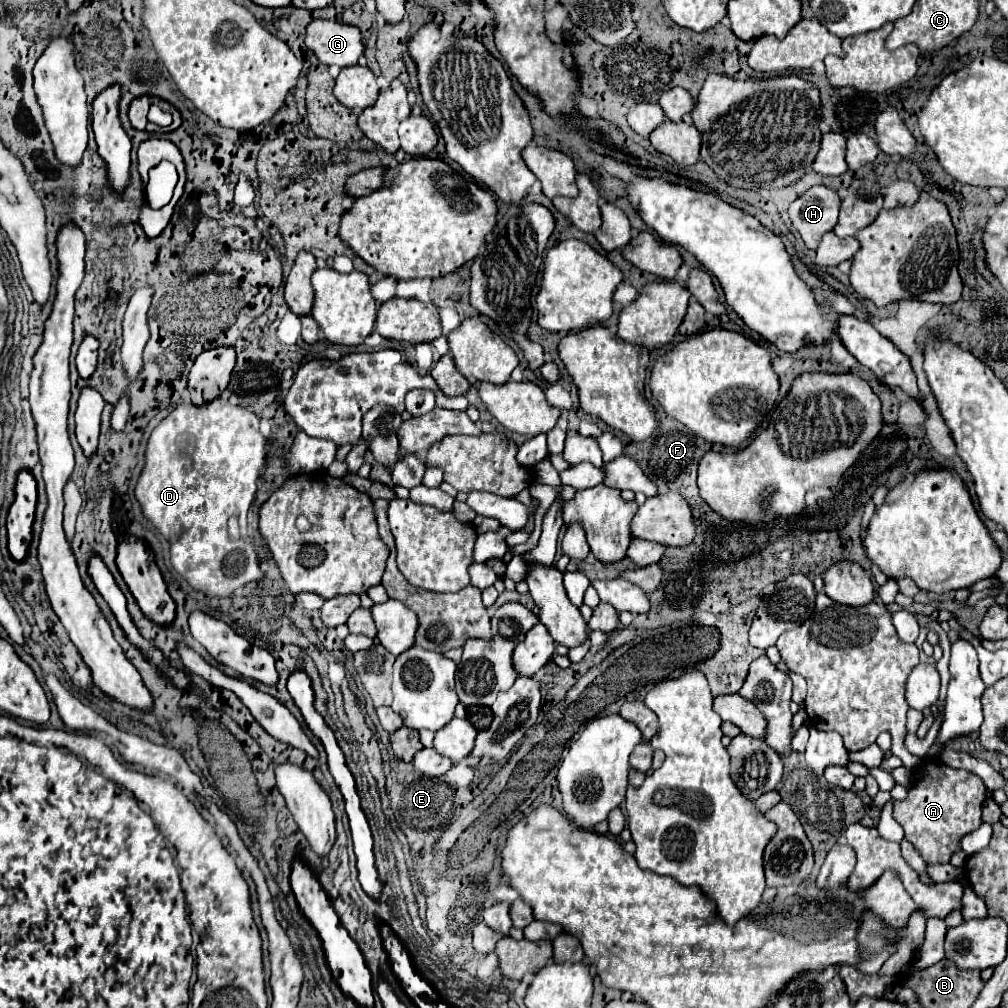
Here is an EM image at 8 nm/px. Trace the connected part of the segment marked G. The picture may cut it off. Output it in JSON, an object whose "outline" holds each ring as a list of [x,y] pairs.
{"outline":[[[314,20],[306,30],[306,46],[326,66],[354,66],[364,54],[362,34],[356,26],[332,20]]]}

